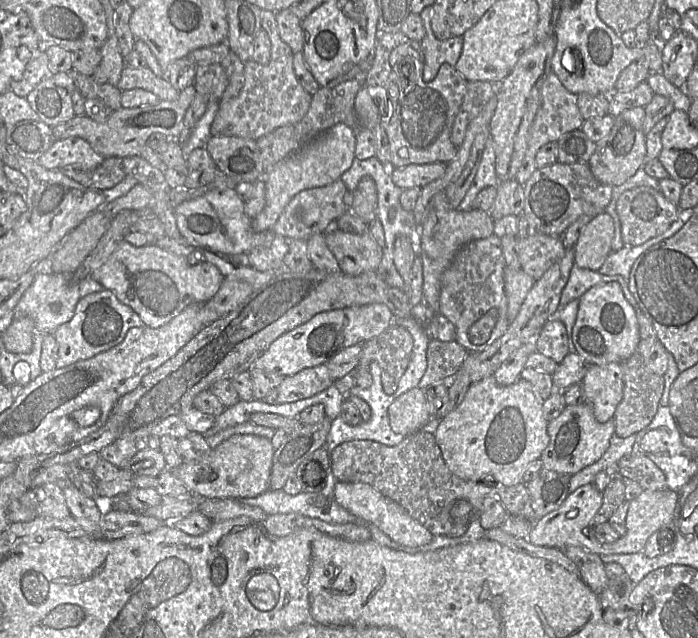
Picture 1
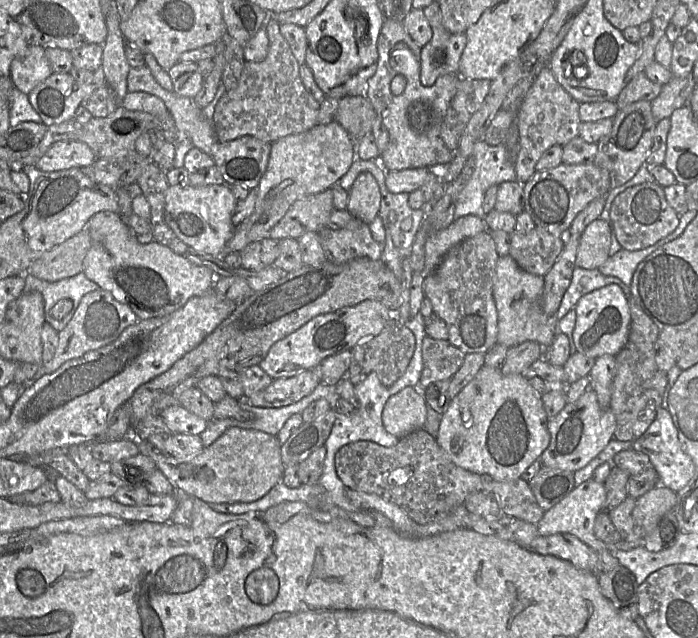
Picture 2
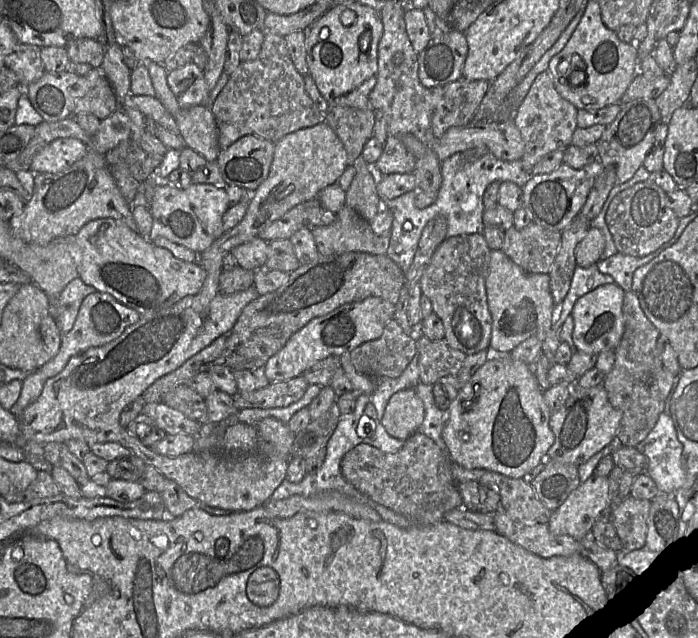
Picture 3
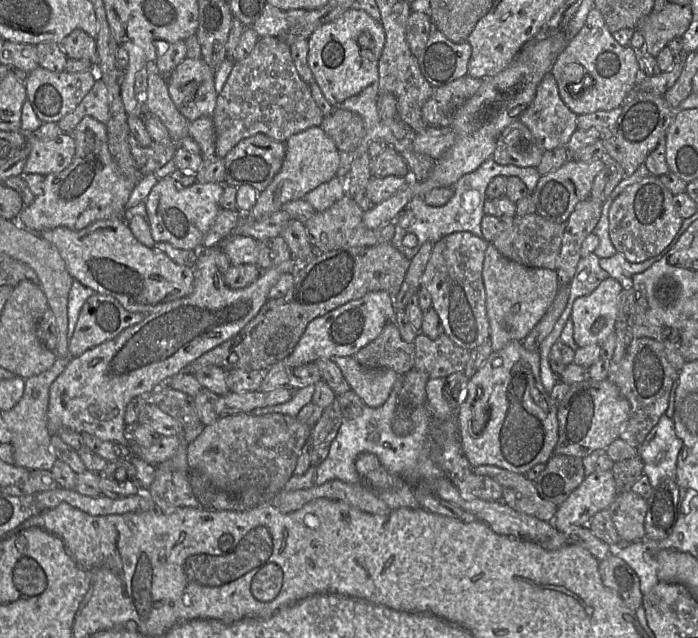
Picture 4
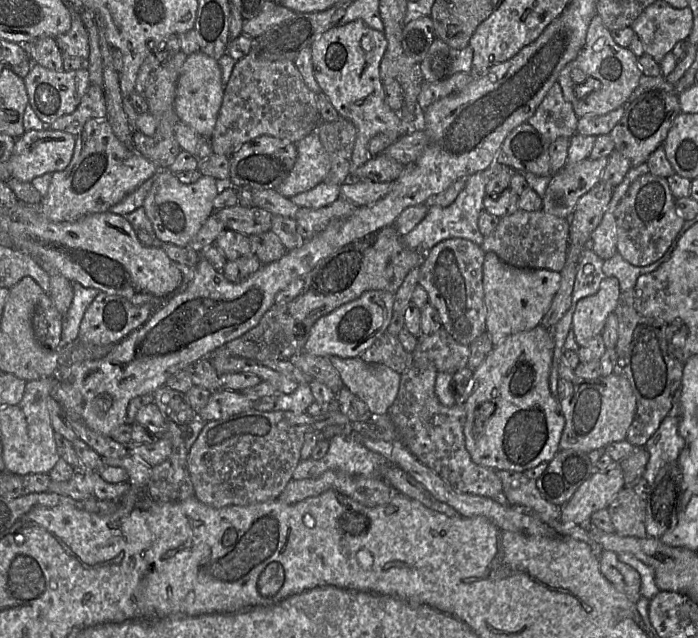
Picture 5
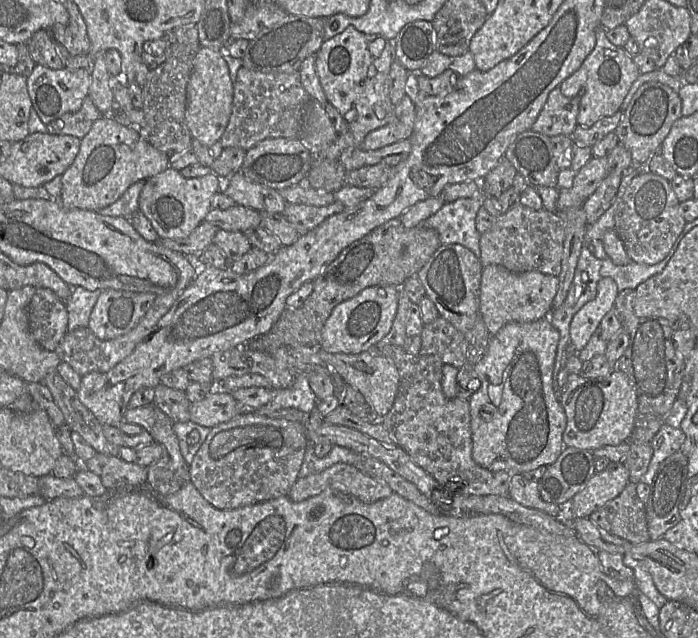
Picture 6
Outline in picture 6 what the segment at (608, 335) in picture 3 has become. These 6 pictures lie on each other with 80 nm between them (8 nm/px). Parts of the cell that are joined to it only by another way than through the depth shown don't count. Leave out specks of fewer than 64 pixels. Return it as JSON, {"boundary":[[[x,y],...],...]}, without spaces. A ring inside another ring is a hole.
{"boundary":[[[601,278],[595,298],[573,316],[570,323],[570,344],[576,352],[580,352],[587,345],[603,317],[614,308],[618,293],[617,284],[612,278]]]}

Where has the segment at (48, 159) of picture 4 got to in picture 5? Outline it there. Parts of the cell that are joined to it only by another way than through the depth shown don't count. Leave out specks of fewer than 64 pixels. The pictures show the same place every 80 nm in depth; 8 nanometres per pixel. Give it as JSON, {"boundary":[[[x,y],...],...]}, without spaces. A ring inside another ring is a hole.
{"boundary":[[[46,127],[42,130],[30,130],[19,137],[14,145],[12,156],[3,165],[11,178],[30,182],[41,175],[63,171],[69,165],[75,148],[76,136]]]}

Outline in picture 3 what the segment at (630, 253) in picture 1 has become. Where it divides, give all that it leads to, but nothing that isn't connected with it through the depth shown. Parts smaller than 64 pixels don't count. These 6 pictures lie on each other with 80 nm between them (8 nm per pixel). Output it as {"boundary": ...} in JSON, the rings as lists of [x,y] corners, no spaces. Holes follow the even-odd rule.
{"boundary":[[[658,249],[643,257],[635,257],[617,252],[604,260],[600,259],[596,264],[601,273],[610,275],[615,280],[614,283],[627,292],[632,289],[635,270],[649,263],[659,254],[660,250]]]}

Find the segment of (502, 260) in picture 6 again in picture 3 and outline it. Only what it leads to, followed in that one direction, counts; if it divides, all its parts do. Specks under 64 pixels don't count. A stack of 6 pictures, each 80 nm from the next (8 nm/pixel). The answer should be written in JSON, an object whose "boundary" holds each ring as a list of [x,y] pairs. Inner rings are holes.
{"boundary":[[[532,222],[522,229],[512,226],[504,234],[501,251],[515,264],[528,273],[549,274],[562,232]]]}

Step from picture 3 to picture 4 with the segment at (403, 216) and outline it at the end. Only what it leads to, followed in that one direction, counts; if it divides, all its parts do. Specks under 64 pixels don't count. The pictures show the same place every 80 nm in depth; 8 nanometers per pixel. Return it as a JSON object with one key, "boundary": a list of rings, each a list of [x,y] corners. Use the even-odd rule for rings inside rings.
{"boundary":[[[492,158],[484,161],[476,170],[463,175],[454,185],[454,195],[445,205],[433,207],[423,201],[423,197],[414,197],[406,206],[406,209],[414,213],[413,223],[402,228],[394,221],[395,233],[391,244],[397,248],[406,258],[411,260],[426,243],[437,243],[440,239],[456,232],[470,232],[477,237],[482,237],[481,220],[484,215],[483,208],[486,200],[485,191],[490,181],[496,176],[518,177],[526,185],[529,195],[535,189],[541,175],[534,167],[517,167],[514,165],[500,165]],[[407,234],[414,234],[417,237],[417,244],[409,248],[404,245],[403,239]]]}

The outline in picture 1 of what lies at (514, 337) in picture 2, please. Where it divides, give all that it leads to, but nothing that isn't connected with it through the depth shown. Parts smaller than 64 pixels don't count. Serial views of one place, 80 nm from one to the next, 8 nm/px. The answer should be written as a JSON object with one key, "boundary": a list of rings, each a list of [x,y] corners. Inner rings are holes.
{"boundary":[[[505,265],[504,288],[508,303],[507,317],[510,323],[516,318],[534,283],[535,280],[522,269],[516,270]]]}

